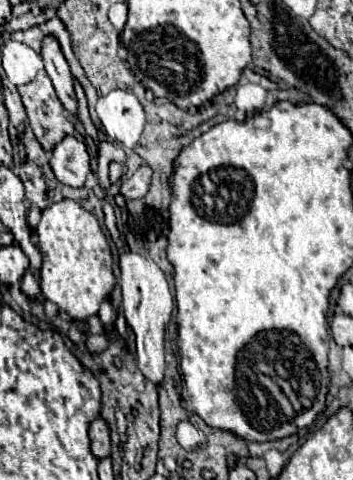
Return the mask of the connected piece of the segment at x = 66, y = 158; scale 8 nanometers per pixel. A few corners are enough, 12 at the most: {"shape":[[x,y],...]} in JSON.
{"shape":[[74,136],[60,140],[50,156],[58,182],[86,184],[90,154]]}

